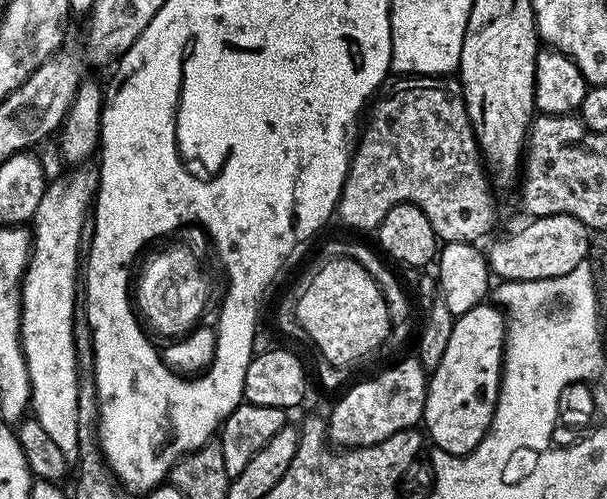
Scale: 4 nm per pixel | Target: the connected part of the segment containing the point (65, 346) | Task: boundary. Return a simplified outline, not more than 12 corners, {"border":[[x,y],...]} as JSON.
{"border":[[100,168],[44,188],[20,285],[30,411],[79,457],[76,270]]}

